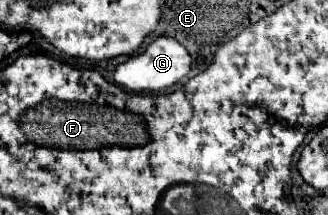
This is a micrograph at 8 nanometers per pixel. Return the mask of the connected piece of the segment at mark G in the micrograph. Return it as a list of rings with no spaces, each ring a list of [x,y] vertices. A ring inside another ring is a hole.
[[[157,37],[143,53],[129,57],[115,69],[115,83],[127,87],[129,91],[161,91],[187,77],[189,71],[191,71],[191,57],[187,49],[175,39]]]

